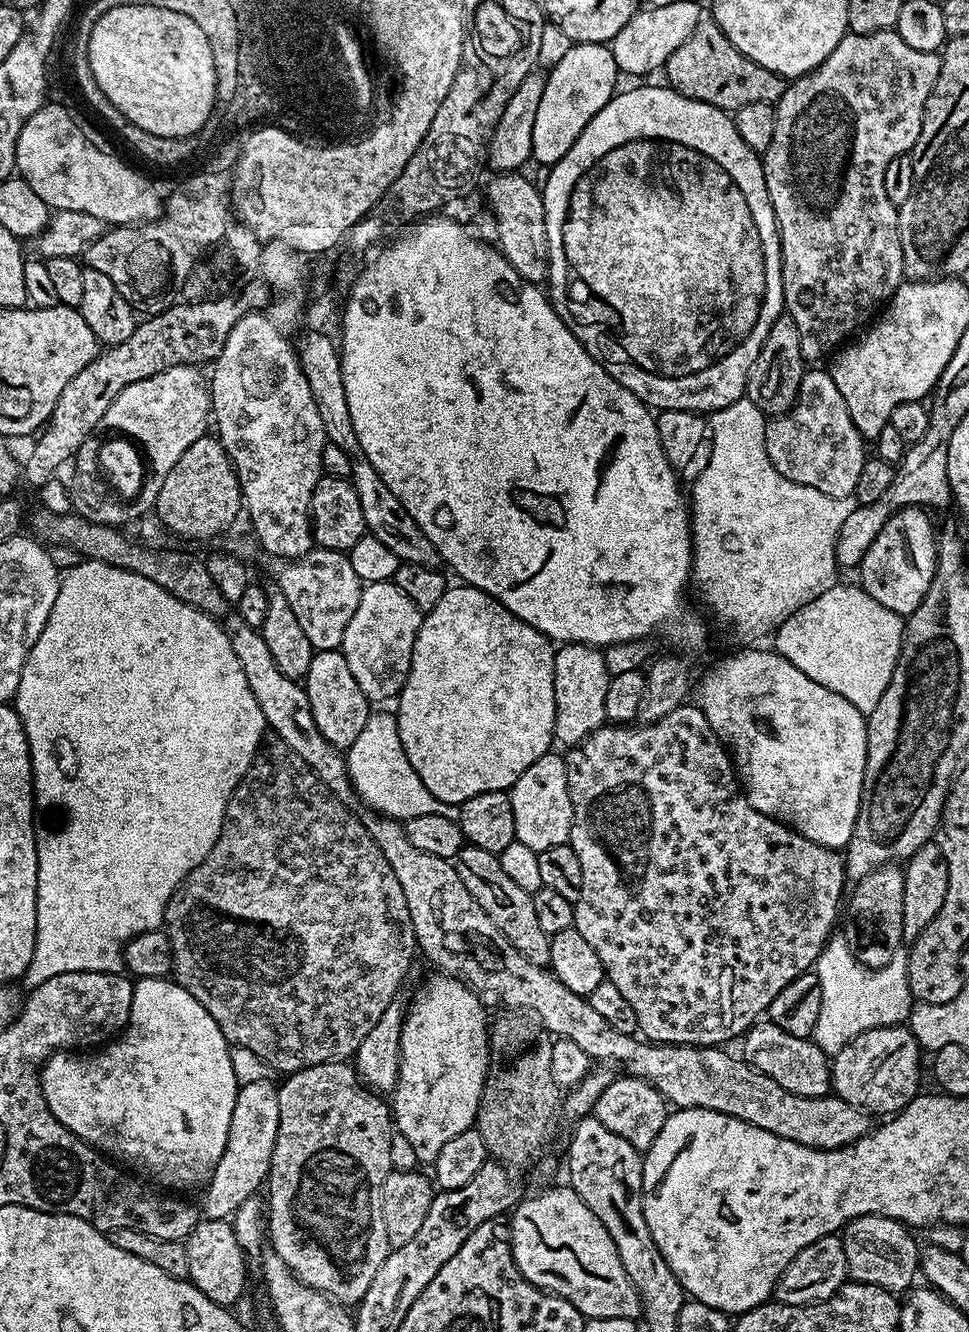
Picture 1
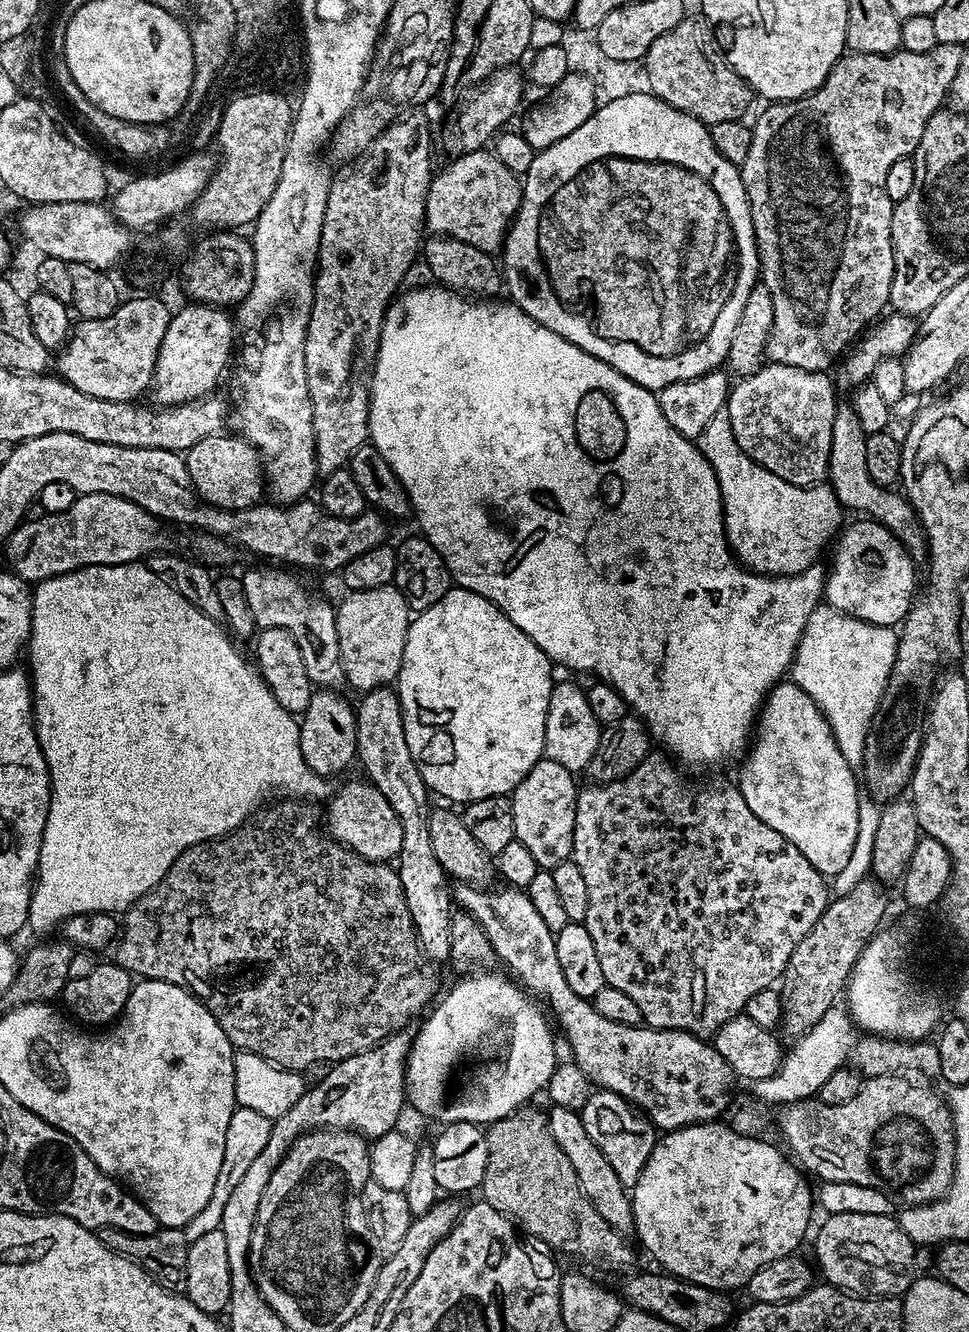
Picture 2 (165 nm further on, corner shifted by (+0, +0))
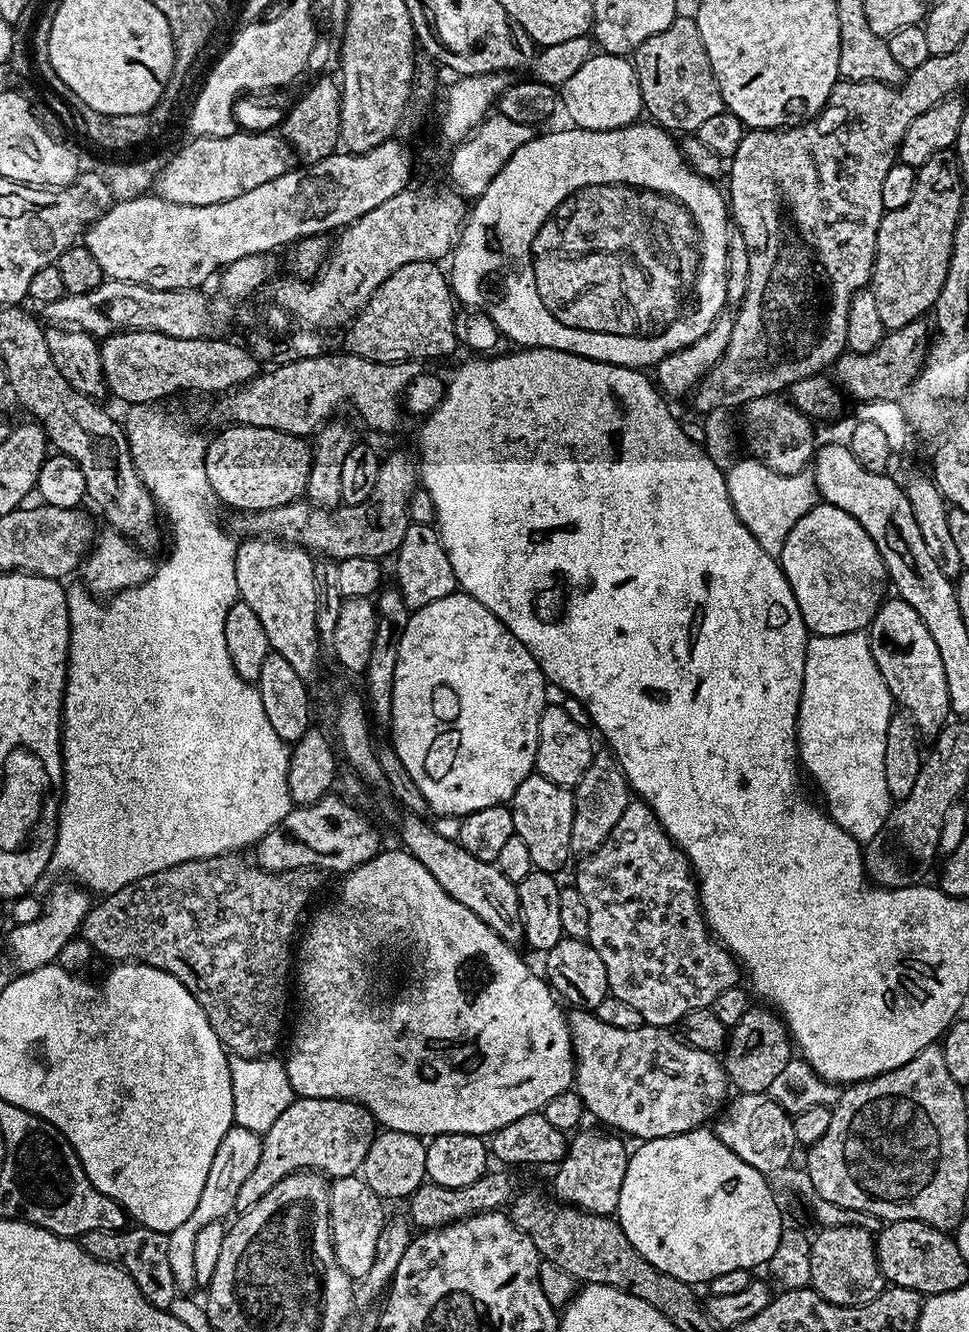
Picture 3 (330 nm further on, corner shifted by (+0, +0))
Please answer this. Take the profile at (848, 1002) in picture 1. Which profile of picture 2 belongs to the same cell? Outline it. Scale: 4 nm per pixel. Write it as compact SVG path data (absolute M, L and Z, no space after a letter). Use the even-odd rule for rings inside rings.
M837 1004L810 1031L795 1039L793 1052L787 1051L783 1055L782 1063L774 1075L749 1081L748 1088L758 1099L768 1104L776 1103L776 1106L813 1099L823 1082L847 1063L859 1038L860 1034L851 1013L843 1005Z

